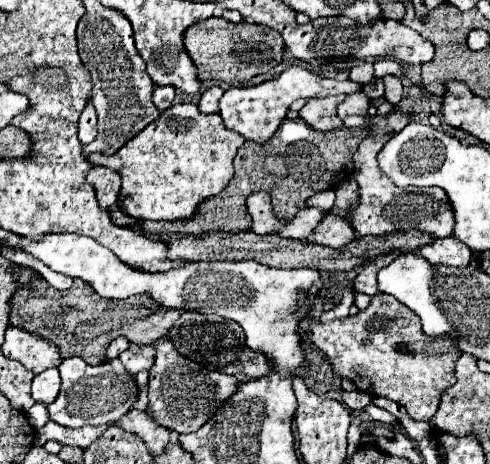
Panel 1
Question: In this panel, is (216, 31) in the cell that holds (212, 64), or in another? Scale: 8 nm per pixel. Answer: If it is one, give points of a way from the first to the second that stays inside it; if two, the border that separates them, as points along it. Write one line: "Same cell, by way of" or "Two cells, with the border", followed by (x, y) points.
Same cell, by way of (221, 62)

